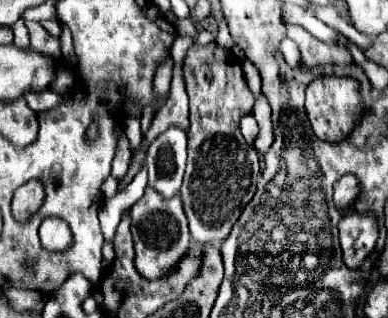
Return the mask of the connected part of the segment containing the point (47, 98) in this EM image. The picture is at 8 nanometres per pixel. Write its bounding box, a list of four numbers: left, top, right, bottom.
[24,89,64,113]

